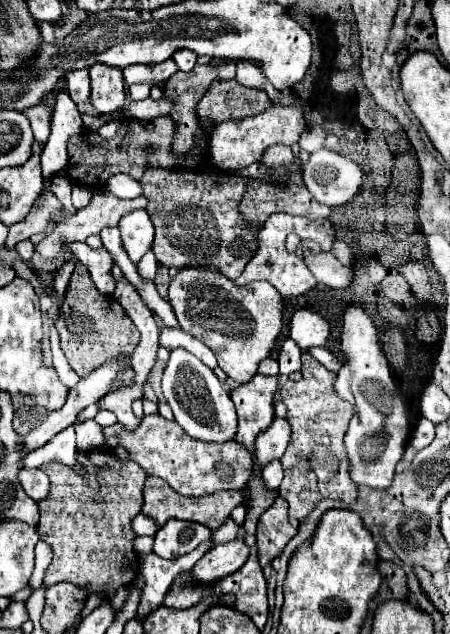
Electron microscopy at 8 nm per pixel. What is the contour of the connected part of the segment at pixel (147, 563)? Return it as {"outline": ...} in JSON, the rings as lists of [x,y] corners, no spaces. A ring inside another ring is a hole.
{"outline":[[[213,535],[209,539],[205,539],[205,543],[201,543],[195,551],[173,559],[173,561],[165,561],[157,555],[145,555],[141,559],[141,567],[139,573],[145,577],[145,589],[141,595],[141,605],[137,609],[139,617],[145,617],[147,613],[151,613],[153,609],[157,609],[163,603],[163,597],[169,589],[169,585],[173,583],[173,579],[183,573],[193,569],[193,565],[213,547]]]}

